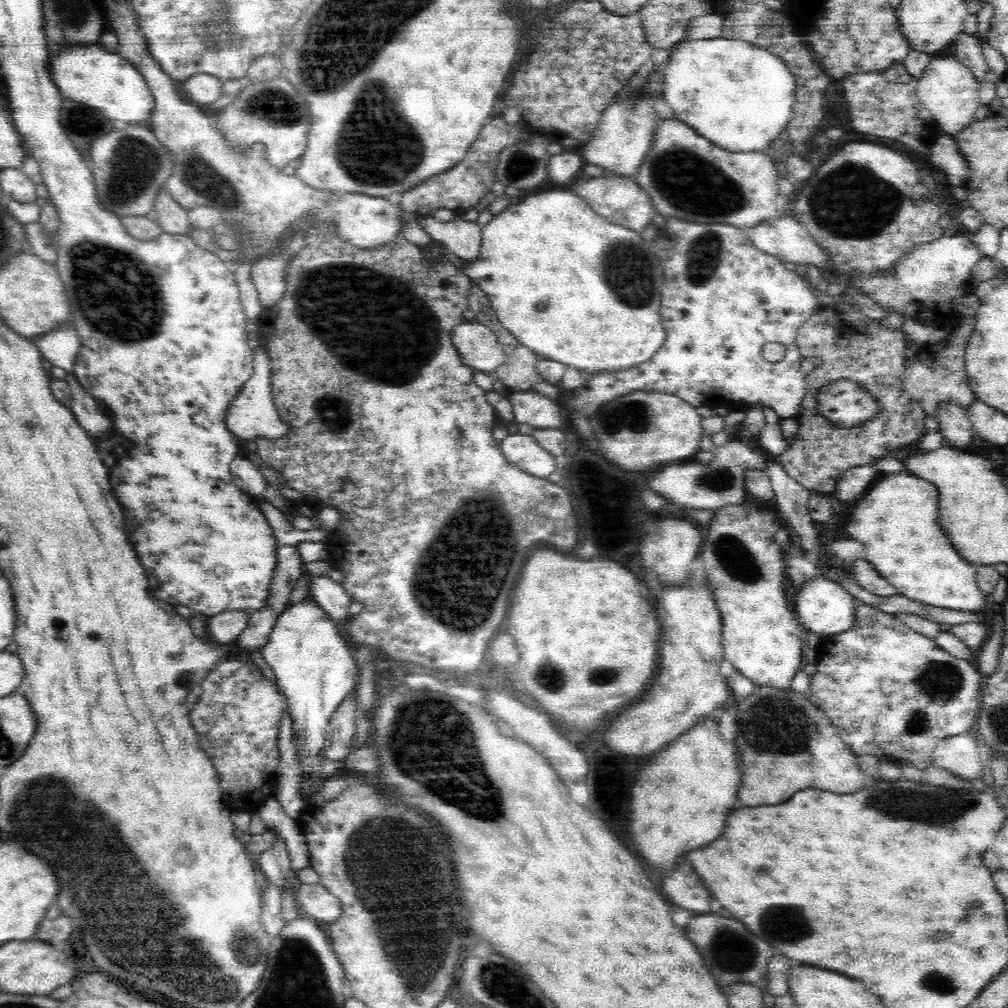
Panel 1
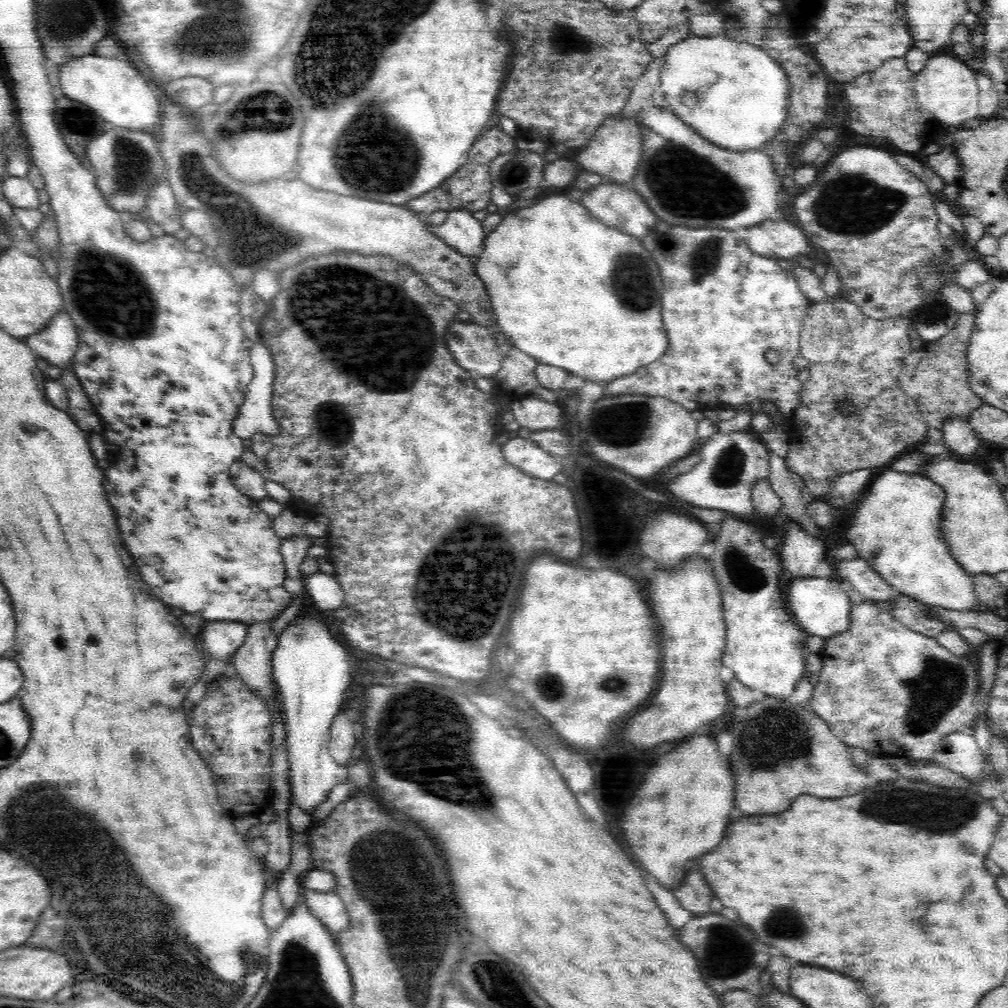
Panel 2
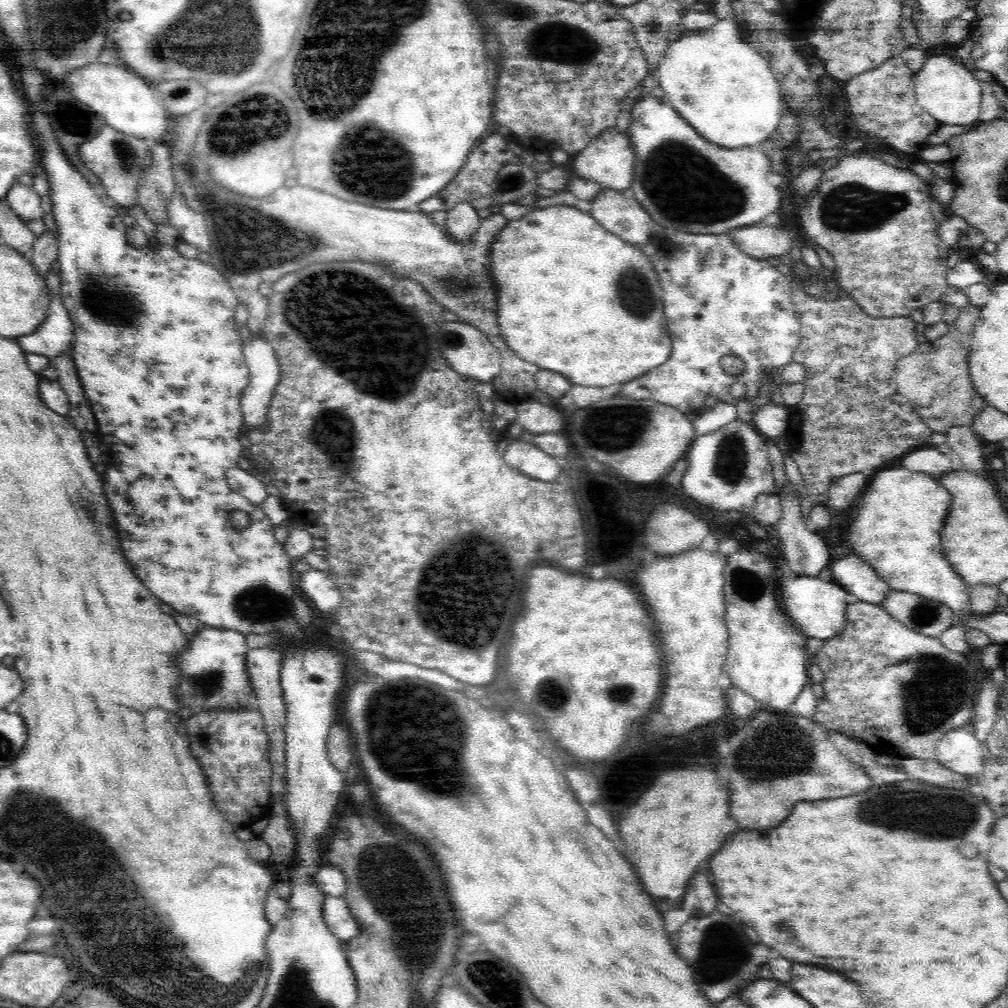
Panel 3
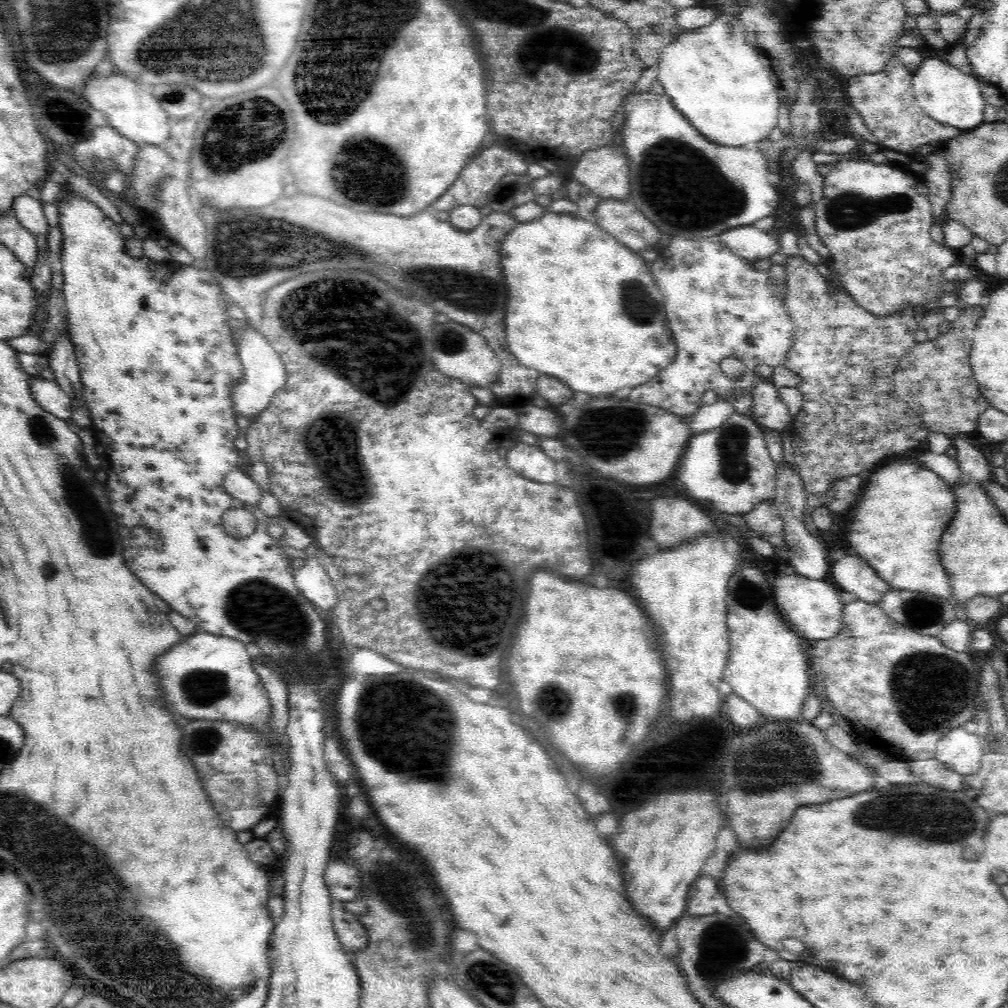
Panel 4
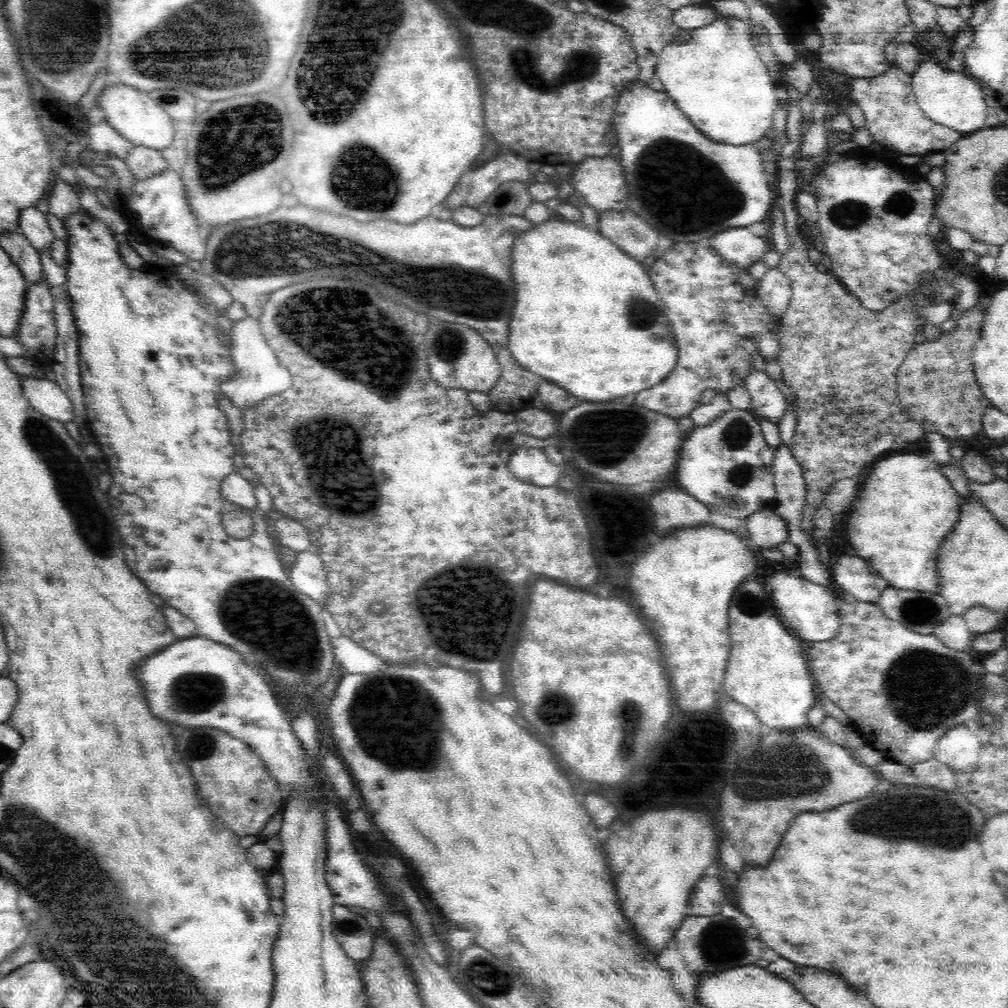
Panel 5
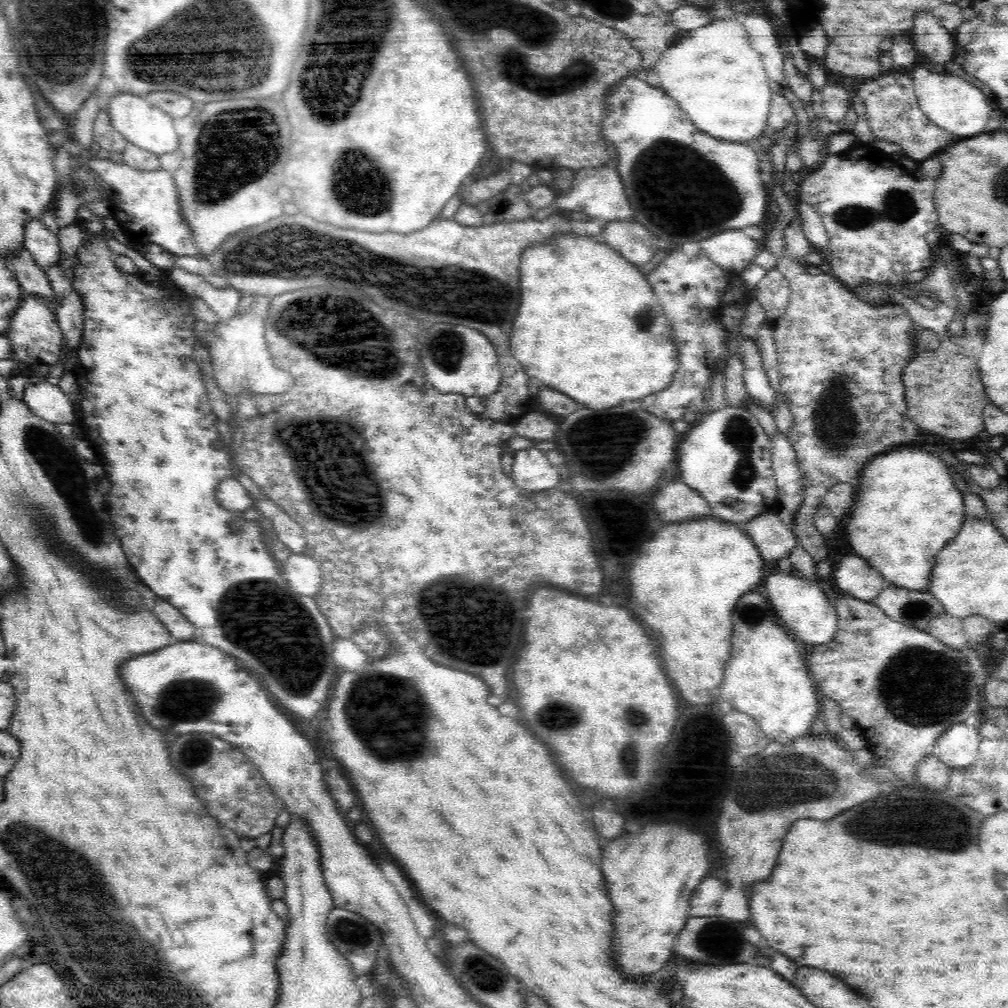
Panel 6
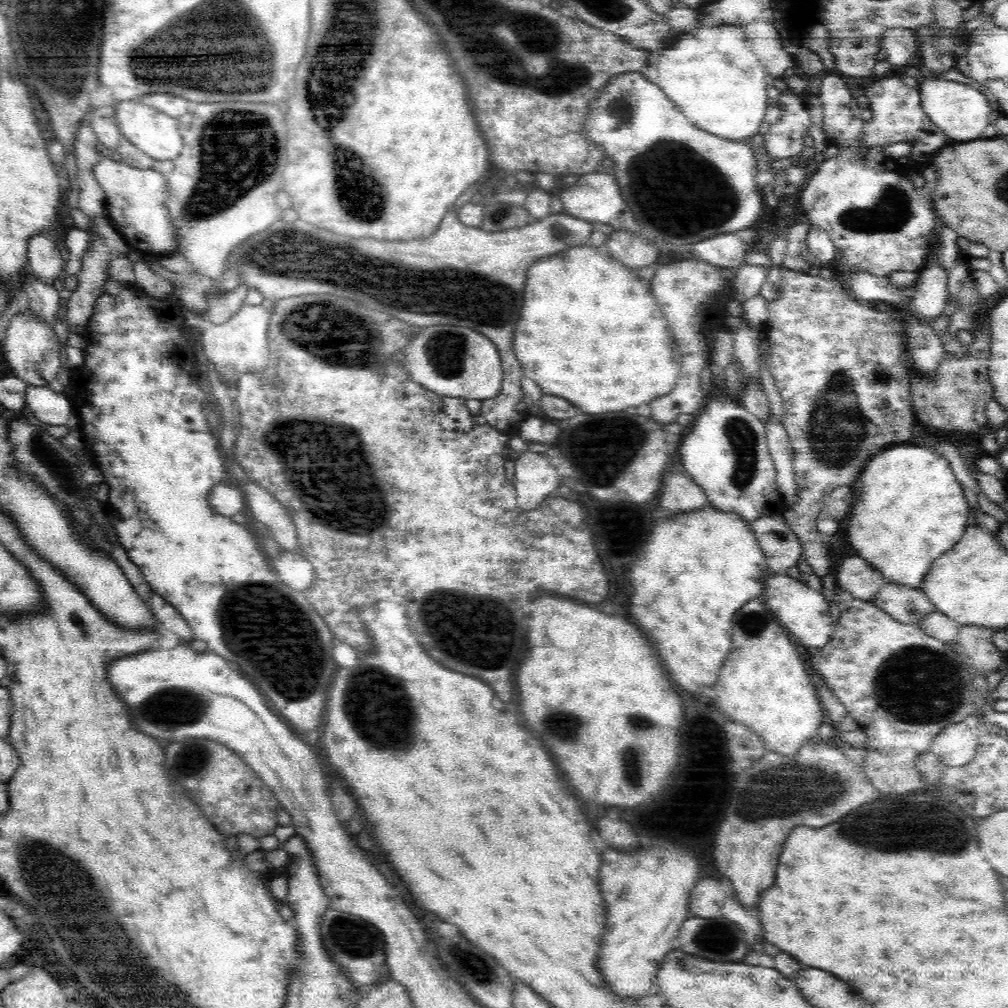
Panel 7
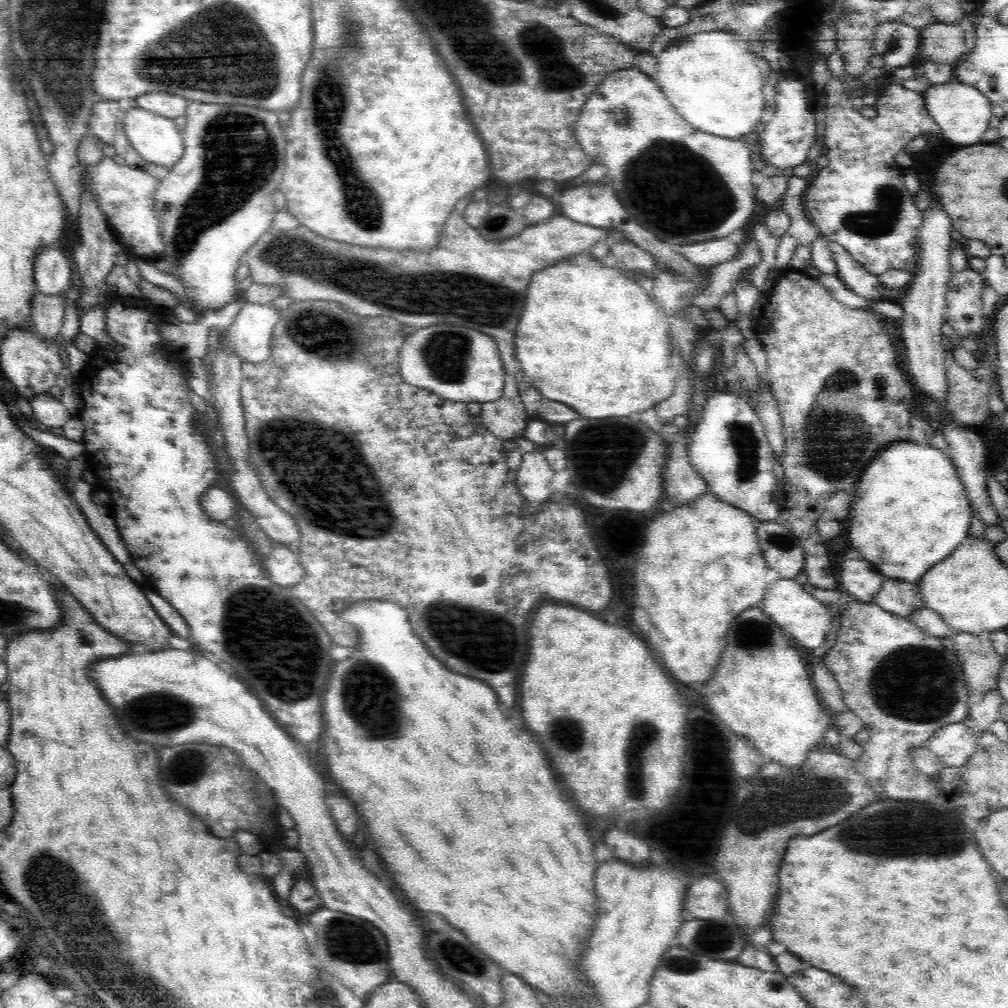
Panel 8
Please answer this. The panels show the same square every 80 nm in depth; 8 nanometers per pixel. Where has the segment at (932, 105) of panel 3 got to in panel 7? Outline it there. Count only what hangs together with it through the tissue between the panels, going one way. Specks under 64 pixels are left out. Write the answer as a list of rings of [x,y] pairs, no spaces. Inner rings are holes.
[[[906,68],[906,76],[914,78],[919,86],[920,102],[924,111],[950,140],[966,142],[981,139],[985,128],[989,125],[992,107],[988,98],[978,91],[973,83],[954,75],[947,77],[924,77],[916,68]]]

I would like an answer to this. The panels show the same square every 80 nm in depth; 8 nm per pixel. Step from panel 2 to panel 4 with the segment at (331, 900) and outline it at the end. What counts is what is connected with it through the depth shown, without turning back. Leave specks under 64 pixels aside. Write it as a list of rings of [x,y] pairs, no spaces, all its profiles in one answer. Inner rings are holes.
[[[332,900],[332,926],[344,952],[351,955],[367,948],[368,931],[358,915],[344,908],[343,901]]]

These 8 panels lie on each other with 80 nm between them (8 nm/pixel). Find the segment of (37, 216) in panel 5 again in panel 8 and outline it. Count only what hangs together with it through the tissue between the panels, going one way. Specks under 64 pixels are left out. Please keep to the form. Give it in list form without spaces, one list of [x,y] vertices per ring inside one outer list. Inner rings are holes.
[[[38,248],[34,268],[37,292],[44,296],[65,296],[72,282],[72,268],[59,248]]]

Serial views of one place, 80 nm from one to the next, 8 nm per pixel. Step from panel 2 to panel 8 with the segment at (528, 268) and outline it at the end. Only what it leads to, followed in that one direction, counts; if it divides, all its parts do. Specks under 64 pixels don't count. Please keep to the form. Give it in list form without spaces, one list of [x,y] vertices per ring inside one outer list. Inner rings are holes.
[[[587,253],[576,254],[576,256],[564,258],[552,267],[538,270],[532,276],[530,284],[526,290],[525,305],[523,306],[519,324],[516,328],[516,354],[515,357],[521,364],[521,370],[526,378],[530,378],[531,384],[536,390],[548,400],[563,402],[570,408],[574,408],[578,414],[584,418],[608,418],[608,416],[630,416],[634,412],[644,412],[648,408],[654,408],[658,402],[672,396],[677,379],[682,372],[682,363],[672,361],[673,342],[671,328],[668,324],[664,309],[660,308],[653,298],[653,295],[638,285],[634,279],[627,277],[628,272],[612,261],[598,261],[597,258],[589,256]]]

